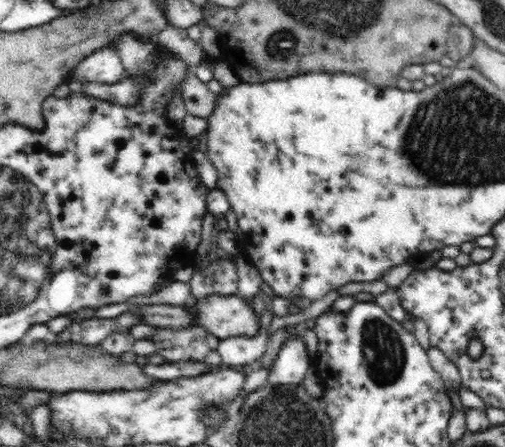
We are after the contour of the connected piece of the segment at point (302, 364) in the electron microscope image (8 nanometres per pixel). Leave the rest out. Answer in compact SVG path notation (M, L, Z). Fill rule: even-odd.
M302 326L297 327L299 336L292 340L285 339L284 346L272 365L267 379L267 385L271 387L301 384L310 367L307 346L301 337Z

